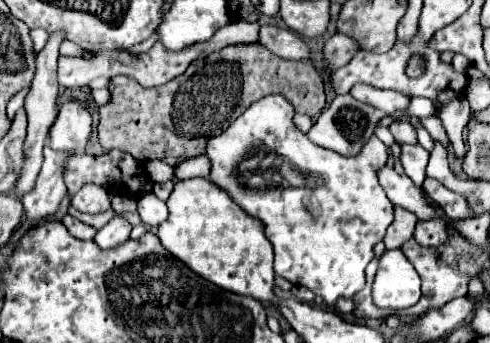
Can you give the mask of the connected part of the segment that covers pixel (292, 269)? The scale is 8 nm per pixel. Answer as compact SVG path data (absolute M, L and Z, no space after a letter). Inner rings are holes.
M270 94L256 100L242 116L238 116L220 136L214 136L206 144L206 156L212 164L208 180L226 190L230 198L240 204L248 216L264 224L264 234L274 248L274 272L292 284L306 286L316 296L322 296L328 308L336 306L338 298L354 298L366 284L366 266L374 258L374 244L386 234L386 228L394 220L392 202L376 180L376 168L386 164L386 146L372 136L358 156L344 158L332 150L324 150L308 140L292 122L294 108L280 96ZM256 148L266 148L278 156L278 162L270 174L264 174L258 182L254 178L242 178L238 166Z

